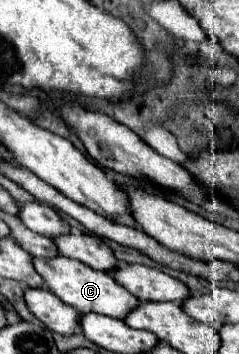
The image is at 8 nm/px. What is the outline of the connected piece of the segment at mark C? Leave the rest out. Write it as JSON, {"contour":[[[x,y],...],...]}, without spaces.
{"contour":[[[57,254],[53,258],[33,258],[33,266],[39,272],[39,276],[45,280],[45,288],[49,288],[65,304],[77,308],[77,312],[81,312],[81,314],[97,312],[97,314],[105,314],[105,316],[121,320],[133,306],[139,304],[139,300],[135,296],[131,296],[129,292],[125,292],[125,288],[121,288],[113,280],[111,274],[93,270],[79,260]]]}

